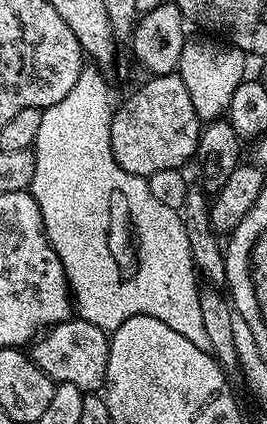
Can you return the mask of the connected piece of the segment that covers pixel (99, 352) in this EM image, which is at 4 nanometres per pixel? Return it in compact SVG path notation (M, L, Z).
M72 319L46 330L30 346L29 356L52 381L60 385L73 383L73 387L84 391L99 391L107 379L110 346L108 330L82 319Z

